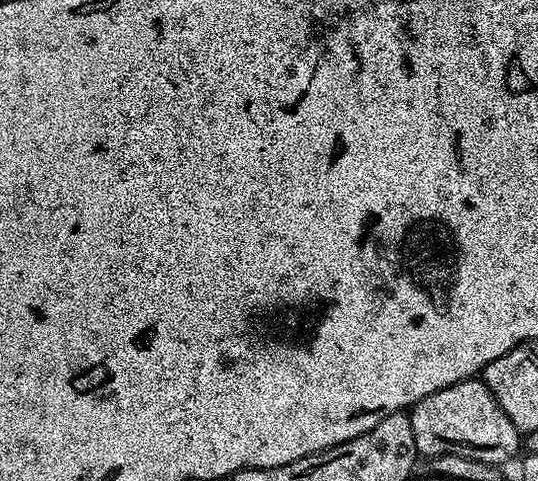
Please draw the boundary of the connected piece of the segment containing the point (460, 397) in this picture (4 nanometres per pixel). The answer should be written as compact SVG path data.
M480 377L463 379L449 387L438 389L438 393L430 393L430 397L418 401L416 406L411 408L410 414L414 429L414 445L421 456L457 455L470 457L474 461L503 465L510 462L515 457L516 450L521 450L522 447L521 432L517 431L510 417L506 417L498 401L494 401L490 389Z

